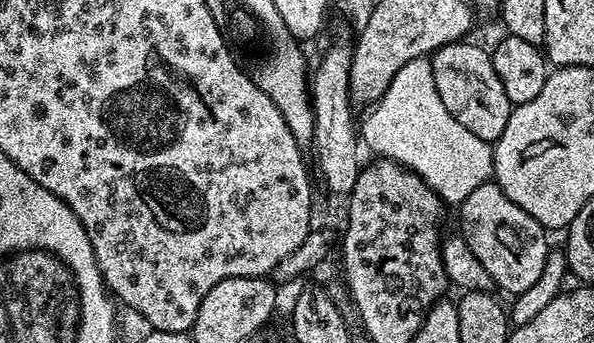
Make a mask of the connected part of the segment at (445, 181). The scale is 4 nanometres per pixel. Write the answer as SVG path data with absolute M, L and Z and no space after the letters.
M413 59L392 77L392 85L377 103L369 108L366 120L360 123L360 139L375 152L375 156L393 159L401 167L416 172L427 185L442 198L443 204L460 205L468 193L480 189L480 185L491 182L494 174L494 148L491 143L476 137L476 133L464 129L448 109L444 109L444 101L440 101L440 93L436 93L436 81L432 73L430 59Z

